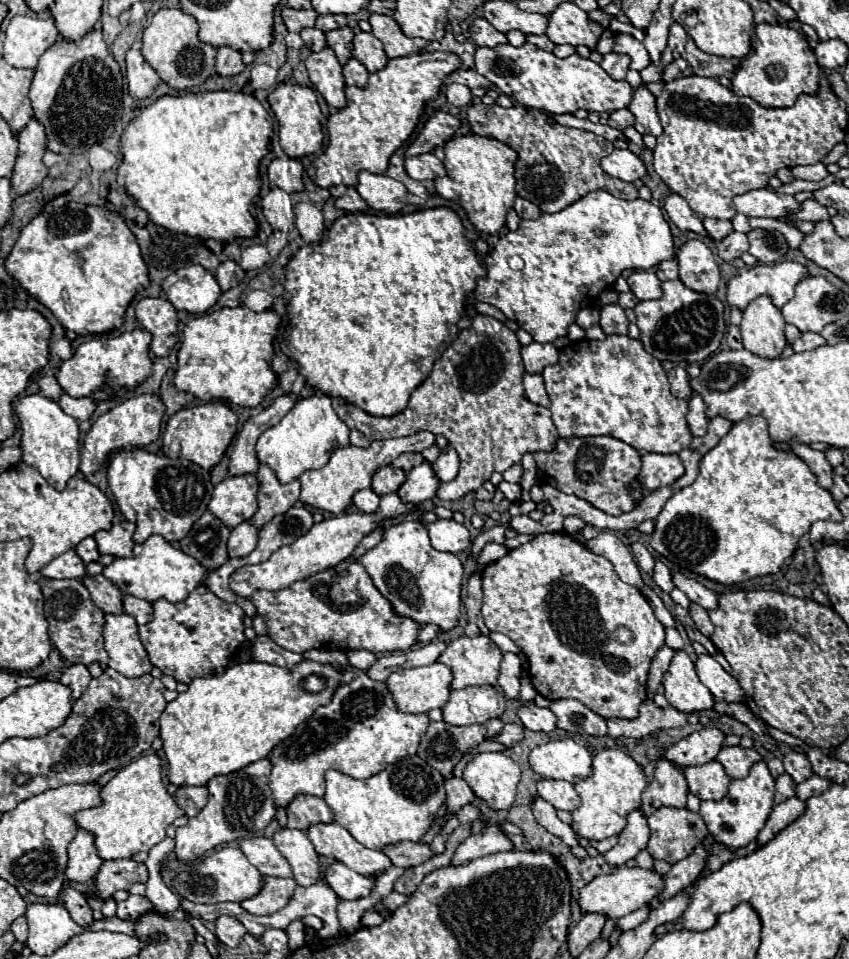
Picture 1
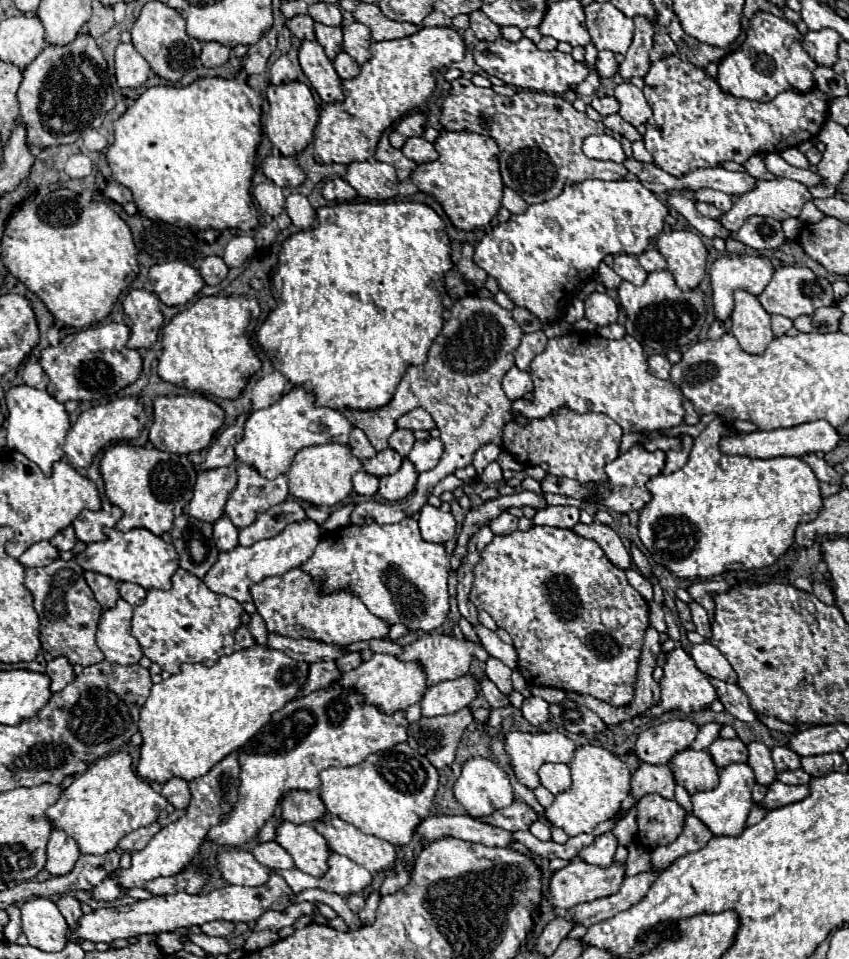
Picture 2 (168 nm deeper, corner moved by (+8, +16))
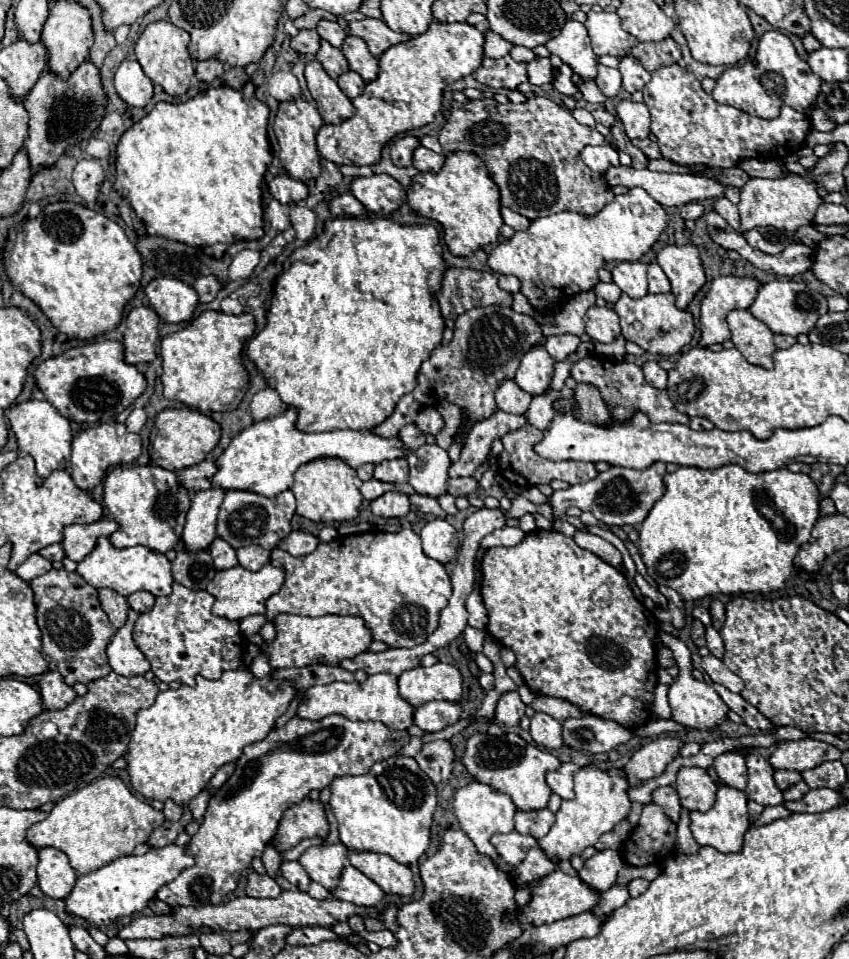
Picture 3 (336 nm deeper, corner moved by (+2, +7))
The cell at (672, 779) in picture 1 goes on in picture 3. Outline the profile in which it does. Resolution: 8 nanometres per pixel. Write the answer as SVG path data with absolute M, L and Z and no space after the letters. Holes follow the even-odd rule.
M658 787L658 789L654 789L652 797L654 797L654 803L660 805L674 823L678 823L678 819L680 819L680 799L678 799L676 789L674 787Z

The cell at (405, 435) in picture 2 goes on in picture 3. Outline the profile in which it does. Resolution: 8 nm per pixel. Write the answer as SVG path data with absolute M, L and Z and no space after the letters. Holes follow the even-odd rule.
M406 425L404 429L400 429L400 441L404 443L404 447L414 453L420 445L424 445L424 435L416 429L416 425Z

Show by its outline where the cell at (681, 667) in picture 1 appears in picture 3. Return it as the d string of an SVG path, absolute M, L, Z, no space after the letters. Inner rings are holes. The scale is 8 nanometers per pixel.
M660 633L660 639L662 639L662 645L668 645L672 649L674 661L680 669L678 677L674 679L674 683L670 685L670 691L668 691L668 701L670 701L670 707L672 707L672 719L676 723L684 725L684 727L694 727L694 729L710 729L710 727L720 725L726 719L726 713L730 709L708 683L698 681L692 675L692 661L690 661L688 647L680 639L676 639L672 635L666 635L666 633Z

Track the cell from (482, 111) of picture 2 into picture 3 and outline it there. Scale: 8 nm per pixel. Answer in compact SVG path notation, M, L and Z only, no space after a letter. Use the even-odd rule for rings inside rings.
M534 95L520 105L502 105L496 99L468 99L466 103L454 103L438 141L448 153L472 151L480 155L500 187L502 205L528 219L560 211L594 215L614 199L606 175L592 173L580 157L586 145L604 145L604 135L580 125L564 105L554 103L548 97Z

